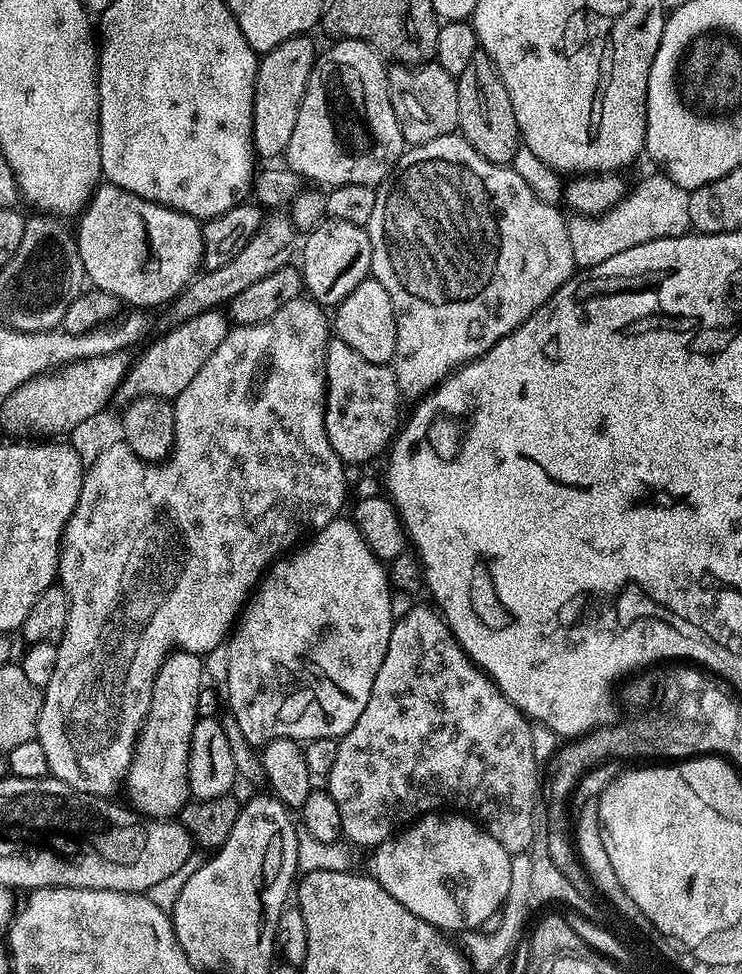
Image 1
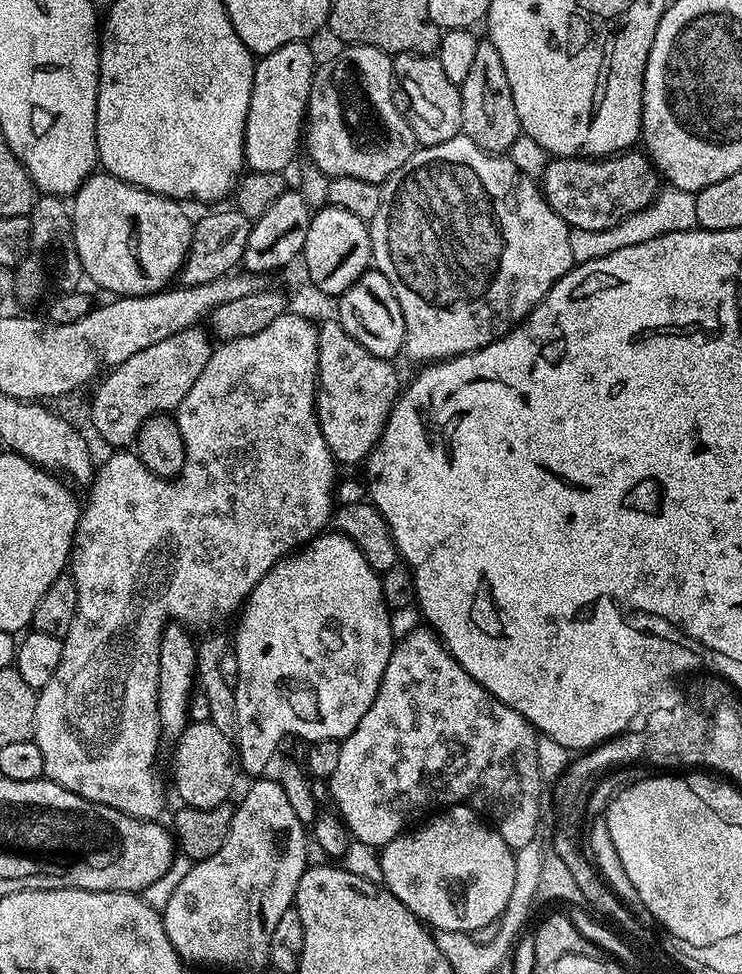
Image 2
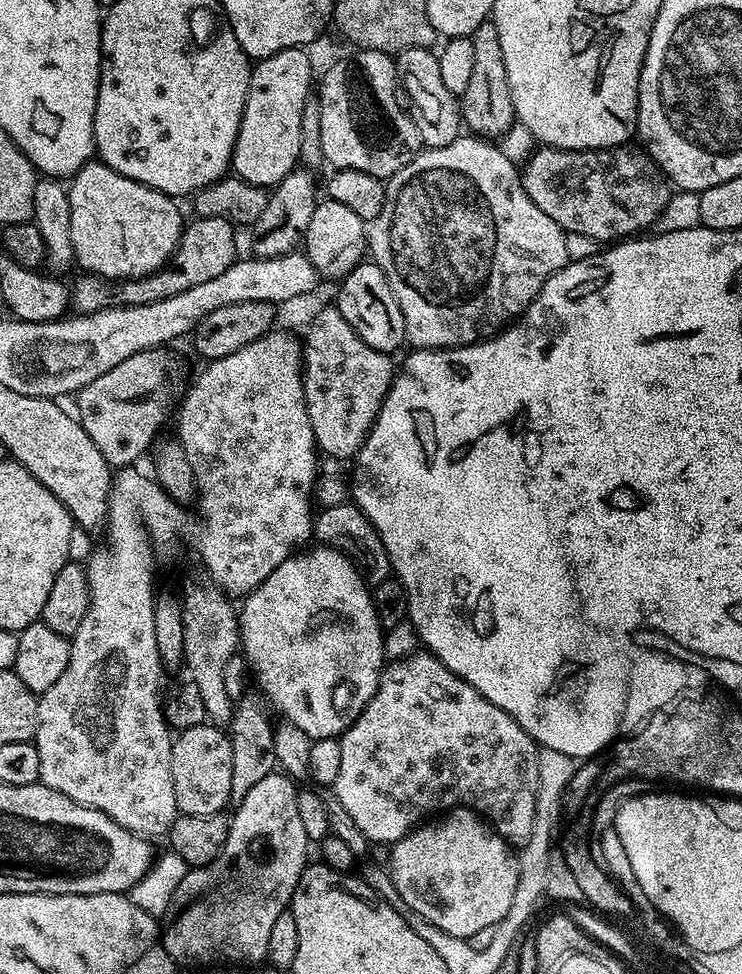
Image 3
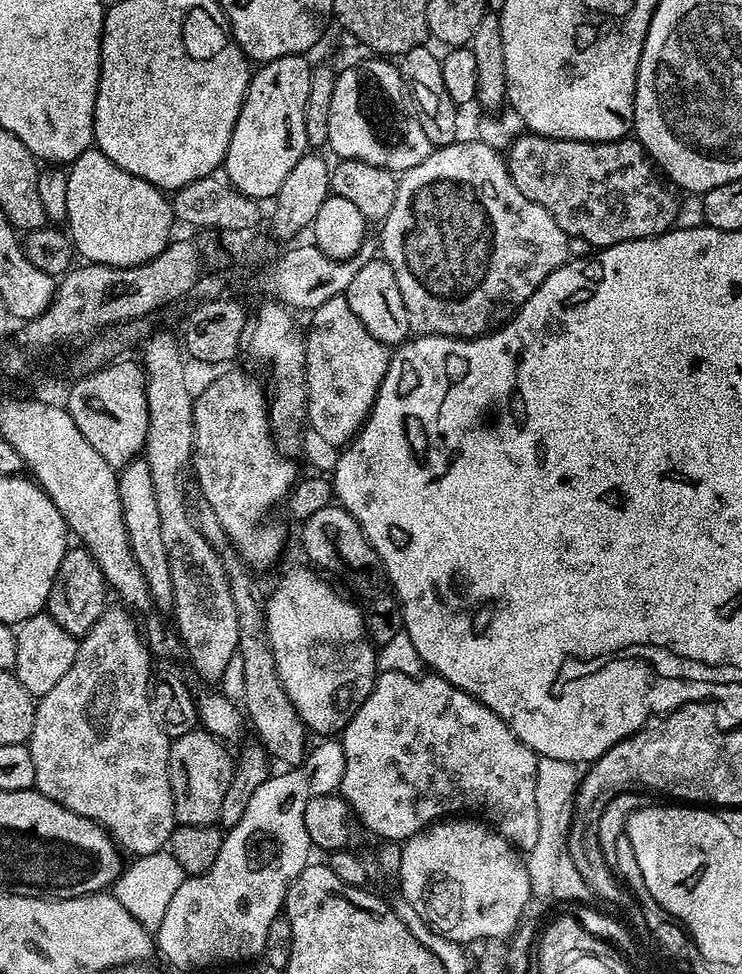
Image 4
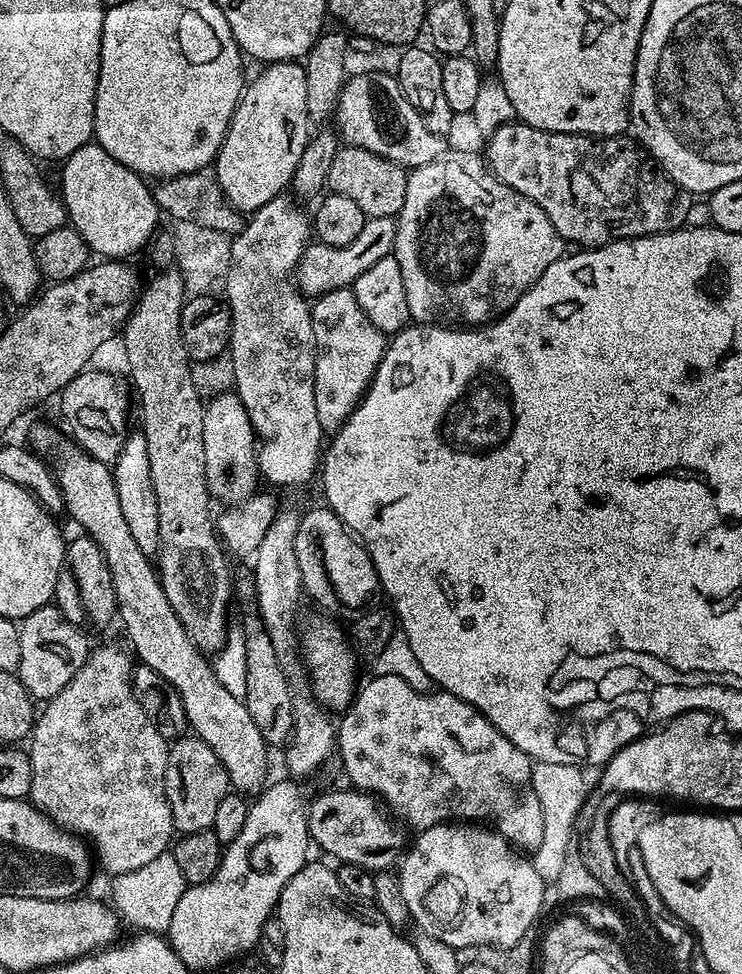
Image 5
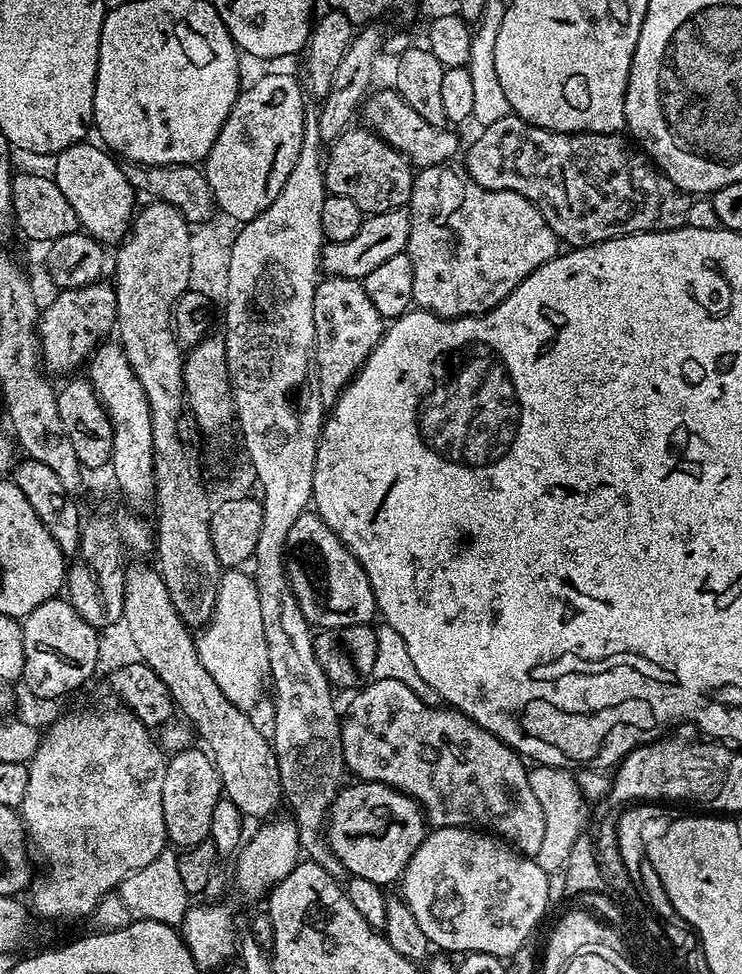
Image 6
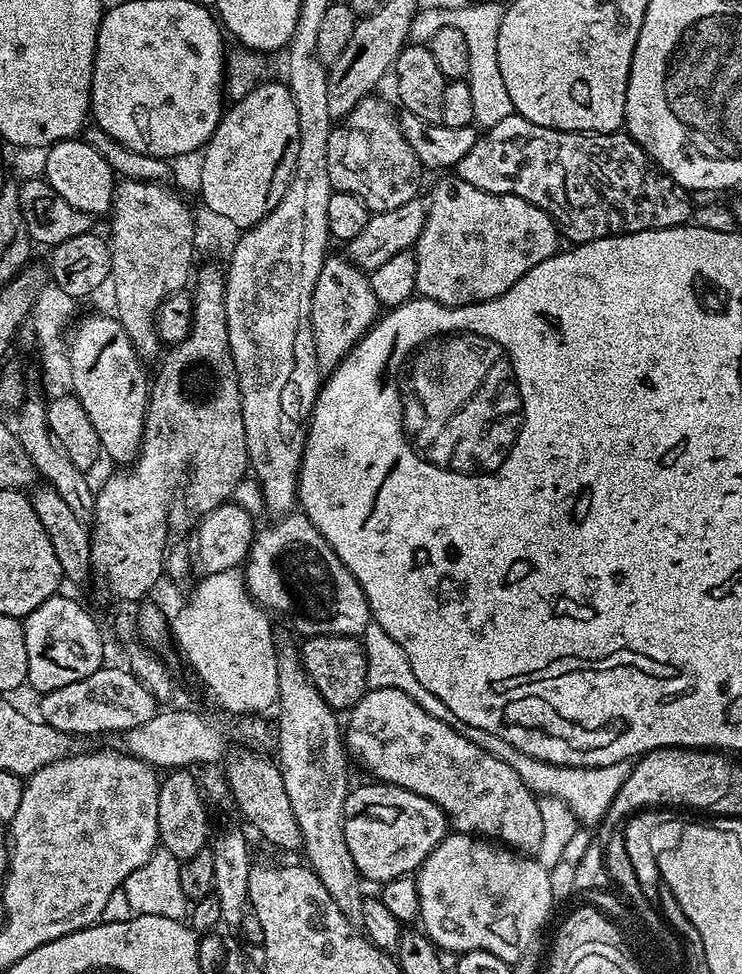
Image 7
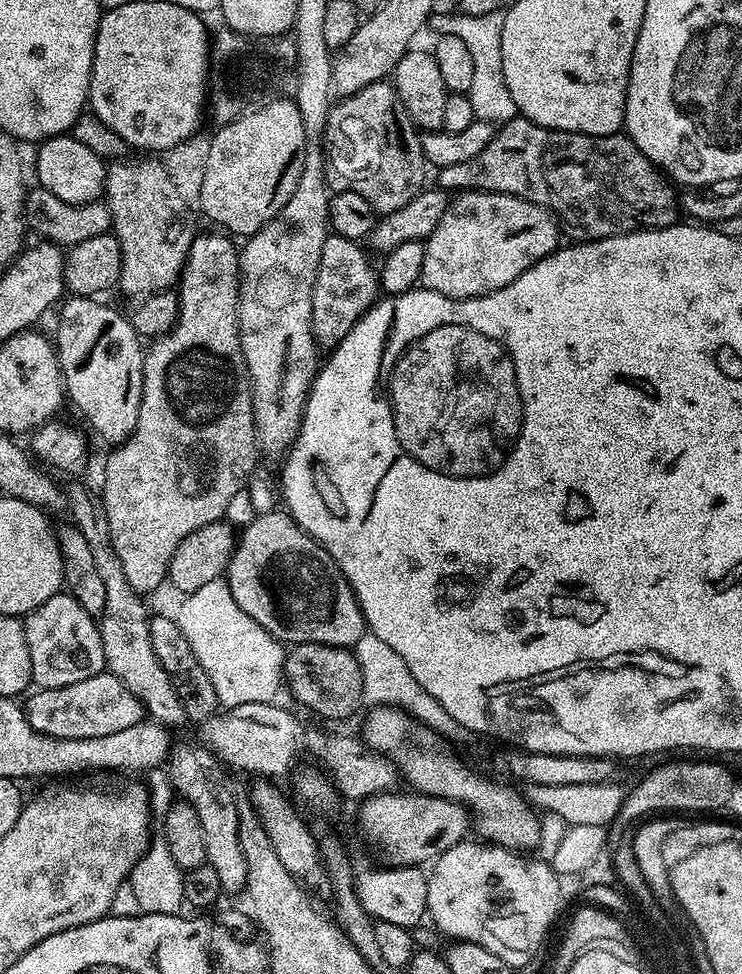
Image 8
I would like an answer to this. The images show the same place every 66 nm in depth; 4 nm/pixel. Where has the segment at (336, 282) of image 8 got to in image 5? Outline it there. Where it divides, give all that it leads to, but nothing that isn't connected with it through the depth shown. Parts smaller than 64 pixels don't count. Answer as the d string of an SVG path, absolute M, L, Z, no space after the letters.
M351 288L330 290L311 301L314 330L314 406L325 433L335 434L360 405L384 357L386 334L366 318Z

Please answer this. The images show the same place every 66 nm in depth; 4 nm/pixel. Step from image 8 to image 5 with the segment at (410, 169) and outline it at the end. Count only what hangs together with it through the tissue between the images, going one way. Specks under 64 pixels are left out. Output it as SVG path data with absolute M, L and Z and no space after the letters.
M341 146L330 162L327 187L332 192L342 194L342 198L351 198L364 211L365 217L394 218L402 210L402 202L406 200L407 181L408 172L400 165L378 154L370 154L370 150L365 148Z

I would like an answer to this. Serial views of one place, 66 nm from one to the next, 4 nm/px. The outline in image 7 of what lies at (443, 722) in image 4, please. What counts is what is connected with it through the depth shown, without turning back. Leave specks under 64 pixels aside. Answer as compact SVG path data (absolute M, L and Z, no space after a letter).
M374 688L364 693L359 702L353 706L347 713L348 724L346 720L346 748L354 757L354 760L361 764L366 771L369 772L369 777L375 778L381 784L393 784L394 786L402 786L406 790L414 790L414 794L422 794L422 798L430 798L430 802L434 802L443 812L448 815L451 827L457 832L467 832L475 834L480 838L487 838L492 842L499 842L501 845L507 846L509 849L515 850L520 854L535 854L538 846L542 842L542 810L538 796L526 788L526 783L518 774L506 766L501 759L494 758L491 754L486 754L486 750L482 750L479 746L474 746L470 738L463 737L459 733L458 727L439 721L431 714L422 710L420 706L400 689L380 689Z

